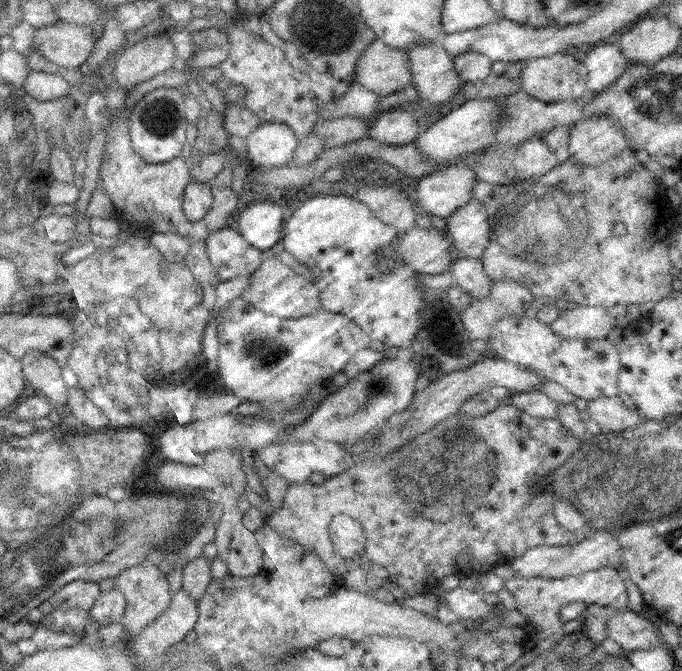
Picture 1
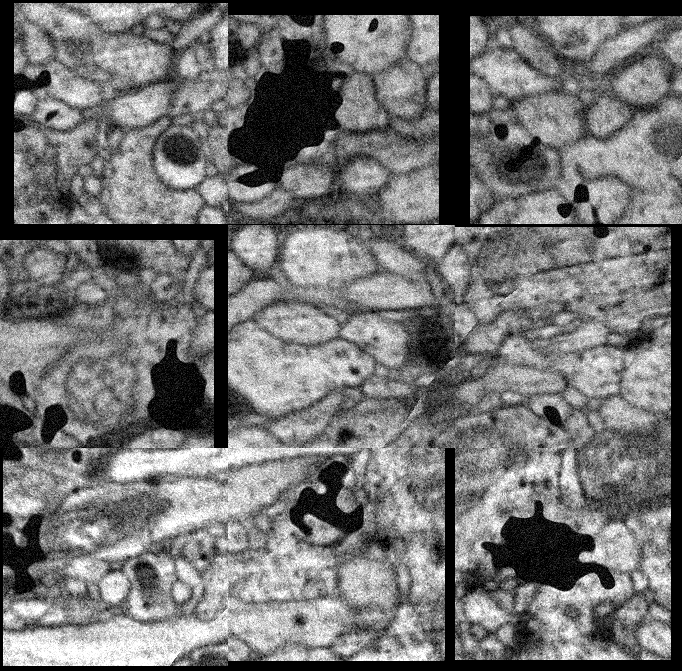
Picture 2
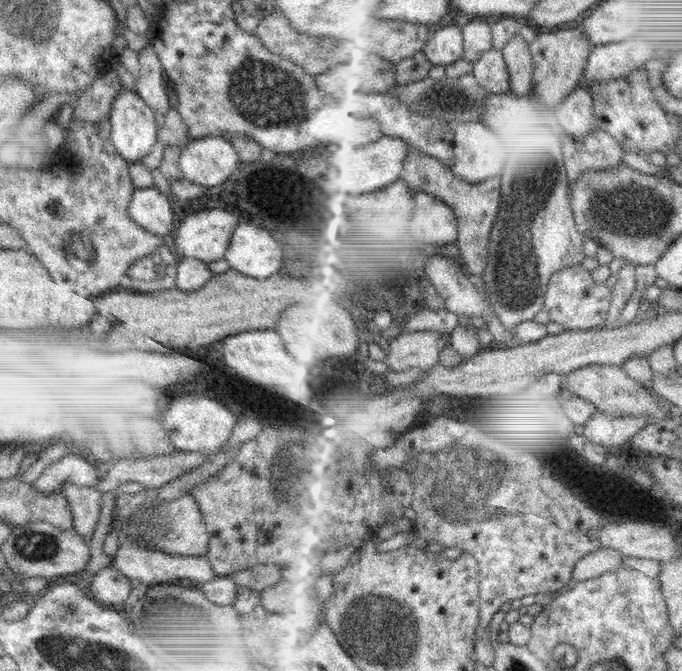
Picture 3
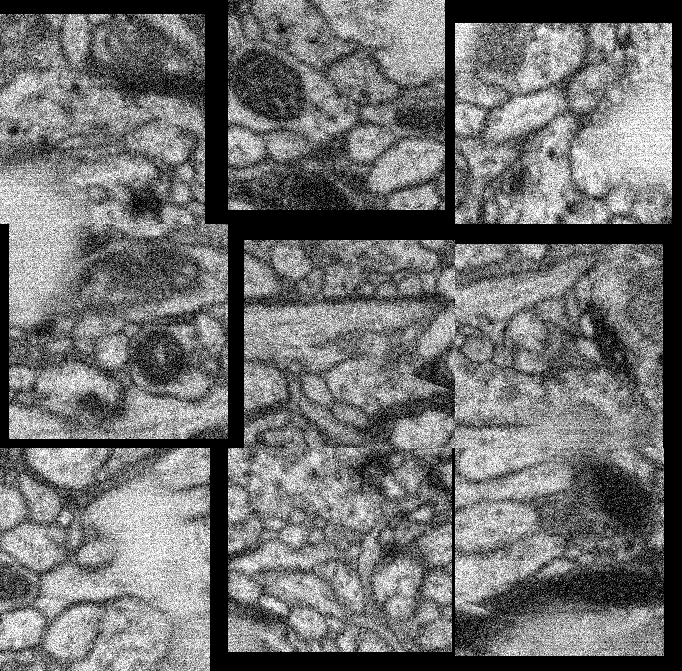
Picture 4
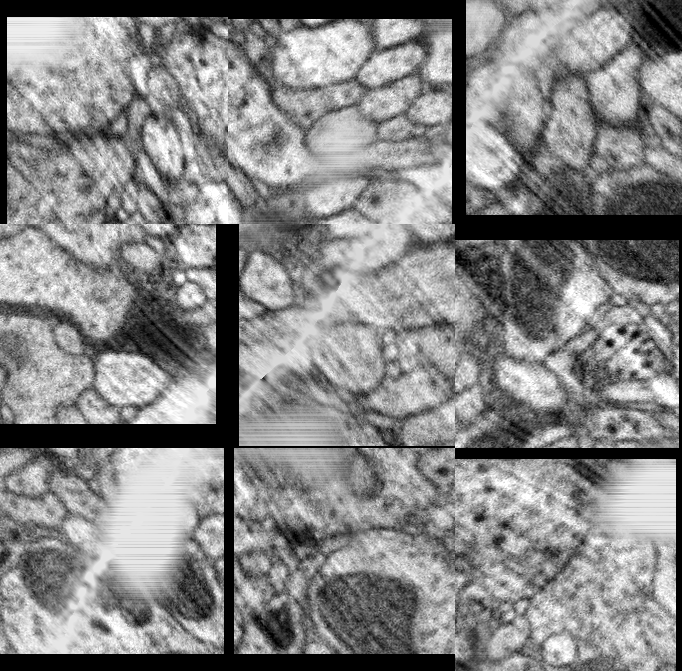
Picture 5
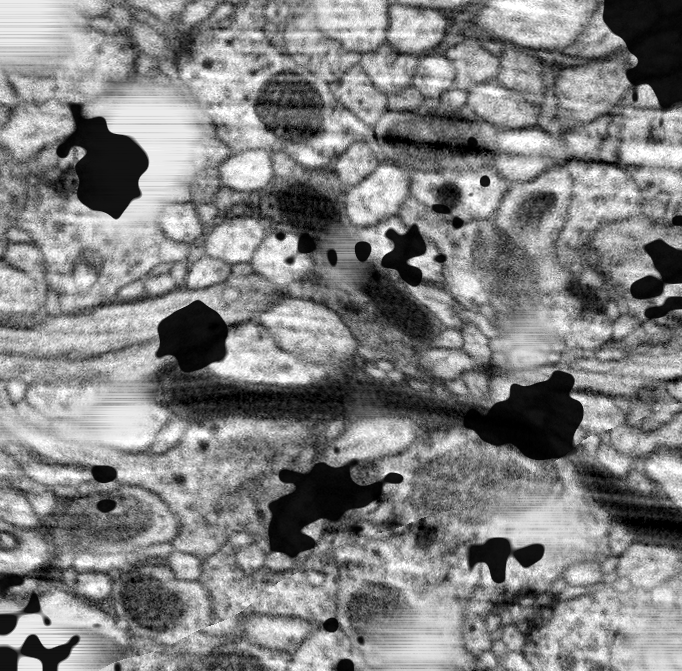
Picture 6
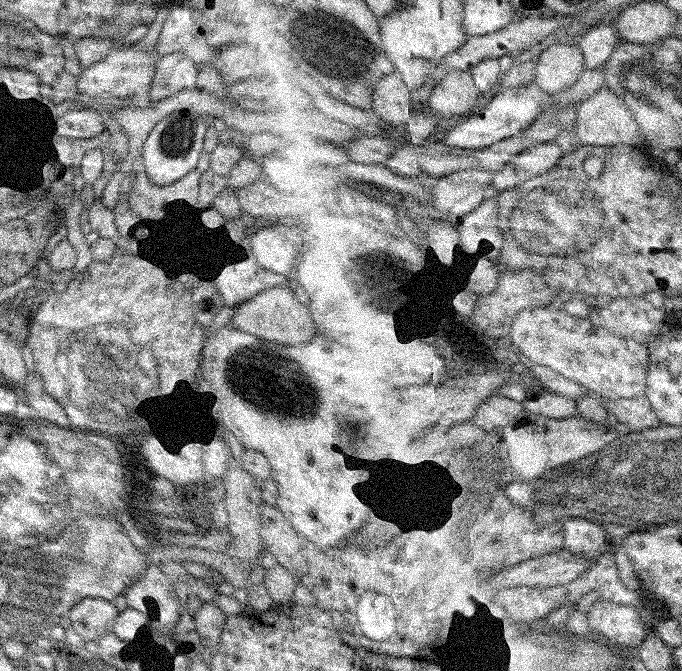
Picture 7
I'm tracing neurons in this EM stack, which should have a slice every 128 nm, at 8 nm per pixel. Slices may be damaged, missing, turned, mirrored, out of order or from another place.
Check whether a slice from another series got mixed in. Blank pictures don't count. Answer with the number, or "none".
none

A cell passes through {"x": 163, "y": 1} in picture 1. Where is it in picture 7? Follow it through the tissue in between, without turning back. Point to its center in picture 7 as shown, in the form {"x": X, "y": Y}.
{"x": 333, "y": 39}

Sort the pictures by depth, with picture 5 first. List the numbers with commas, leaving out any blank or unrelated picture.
5, 3, 6, 4, 2, 1, 7

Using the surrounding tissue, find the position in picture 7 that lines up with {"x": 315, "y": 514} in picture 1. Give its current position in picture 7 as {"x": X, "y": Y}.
{"x": 343, "y": 586}

